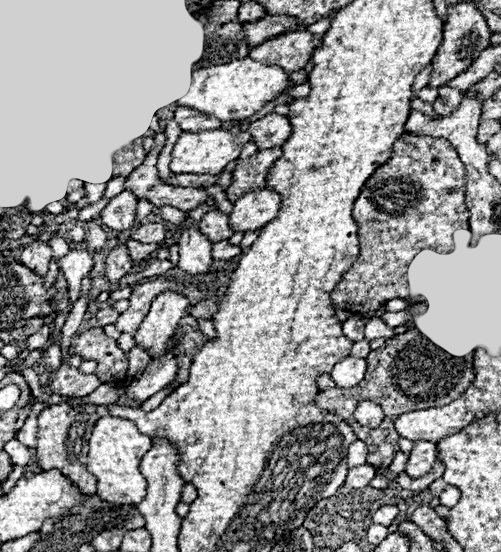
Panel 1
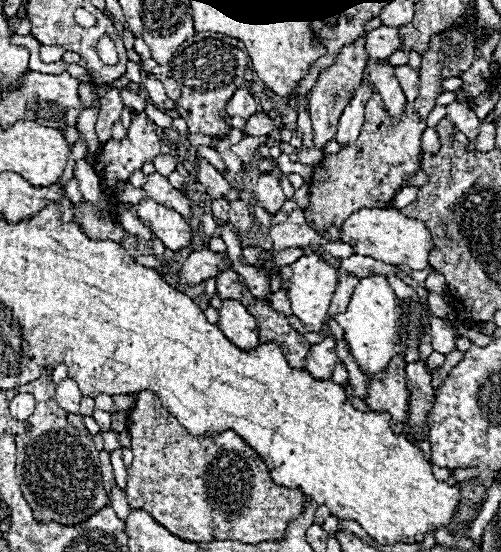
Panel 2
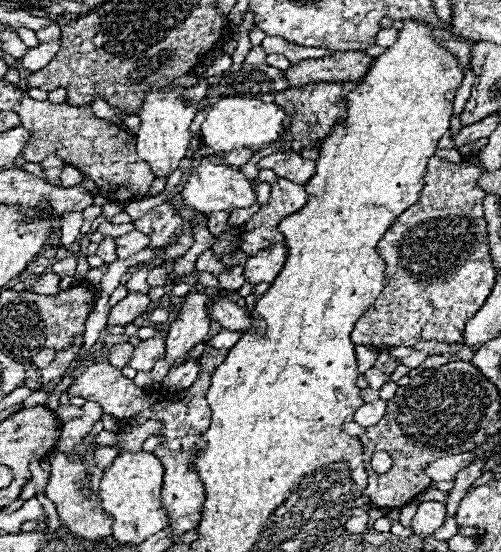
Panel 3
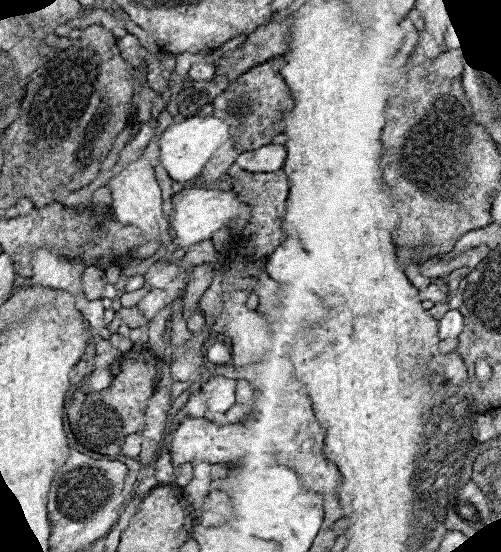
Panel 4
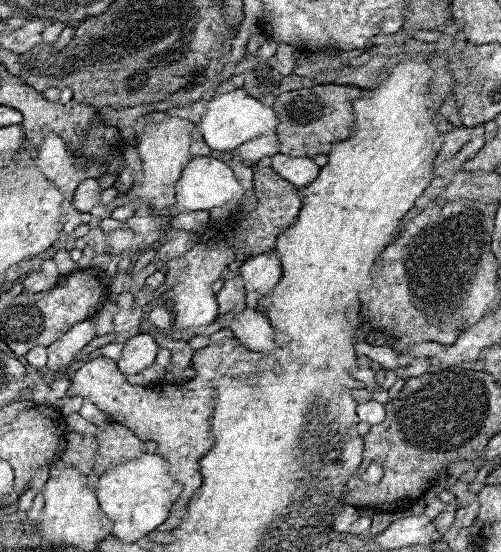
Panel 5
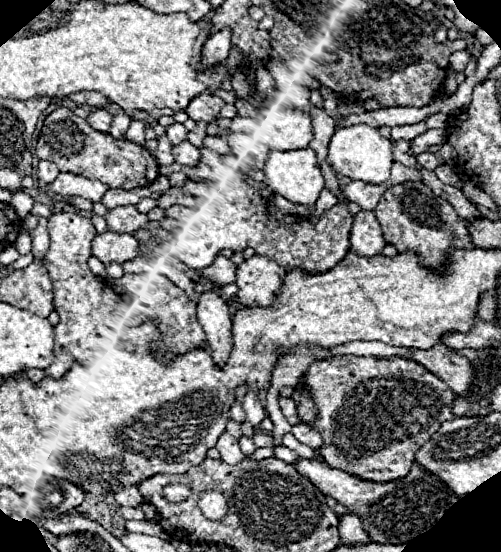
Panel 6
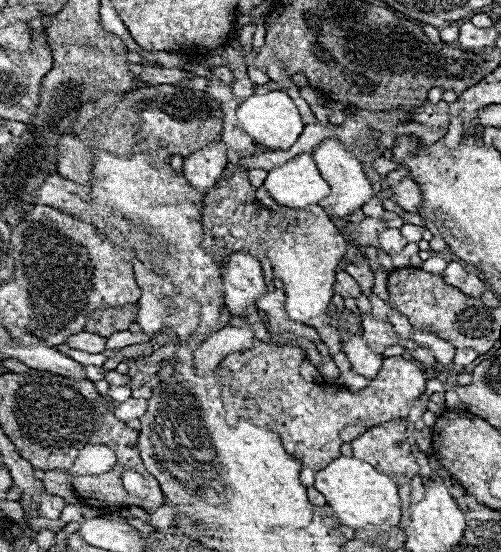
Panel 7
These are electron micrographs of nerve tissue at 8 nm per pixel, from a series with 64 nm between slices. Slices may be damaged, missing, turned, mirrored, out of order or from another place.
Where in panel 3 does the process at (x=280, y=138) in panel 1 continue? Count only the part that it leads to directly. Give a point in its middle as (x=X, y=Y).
(x=297, y=170)

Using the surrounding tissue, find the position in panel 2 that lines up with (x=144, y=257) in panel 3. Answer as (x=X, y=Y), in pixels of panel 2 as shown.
(x=256, y=199)

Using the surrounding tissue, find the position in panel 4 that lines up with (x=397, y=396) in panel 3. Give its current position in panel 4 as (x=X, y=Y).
(x=465, y=298)

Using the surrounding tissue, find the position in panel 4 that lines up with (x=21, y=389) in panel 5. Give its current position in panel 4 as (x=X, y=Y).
(x=132, y=484)

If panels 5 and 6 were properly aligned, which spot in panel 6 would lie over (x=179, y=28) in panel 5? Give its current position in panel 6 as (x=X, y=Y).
(x=397, y=55)

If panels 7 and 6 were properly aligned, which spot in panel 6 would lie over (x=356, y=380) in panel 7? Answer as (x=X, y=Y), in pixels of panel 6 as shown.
(x=99, y=268)

